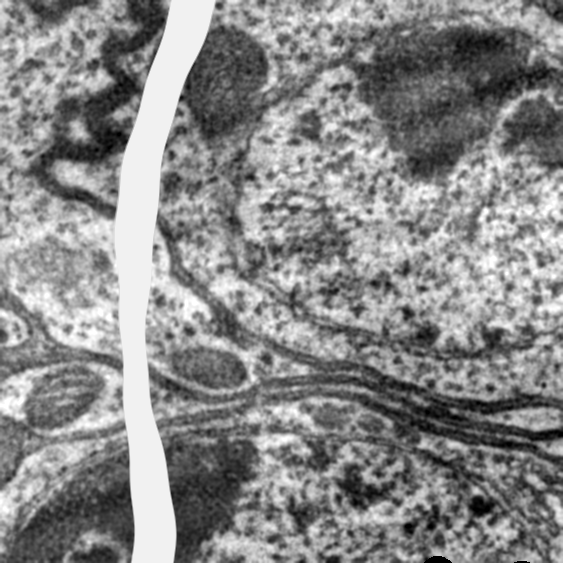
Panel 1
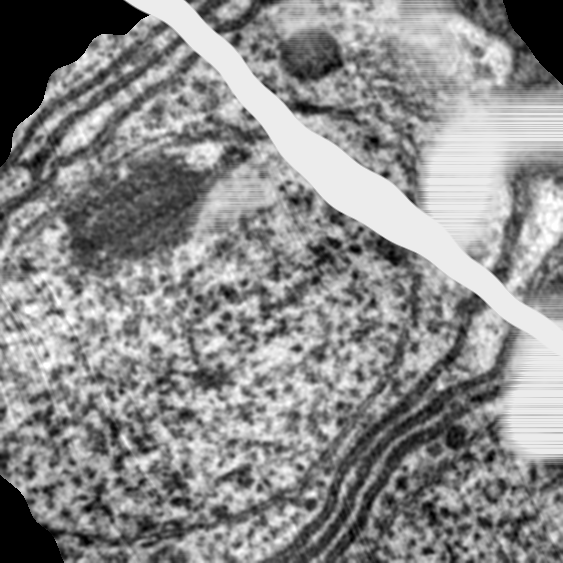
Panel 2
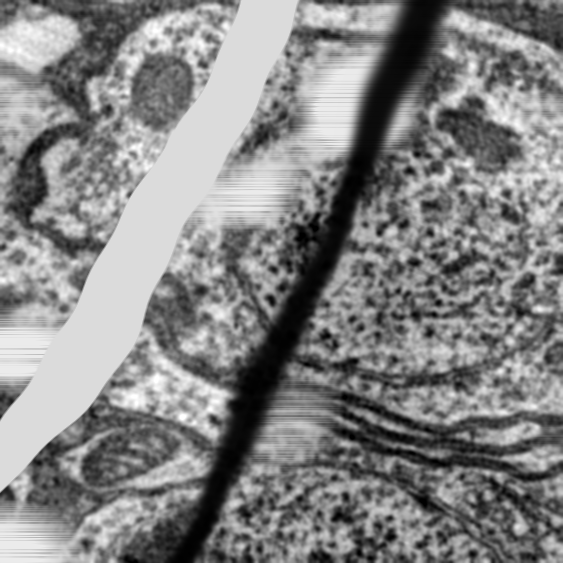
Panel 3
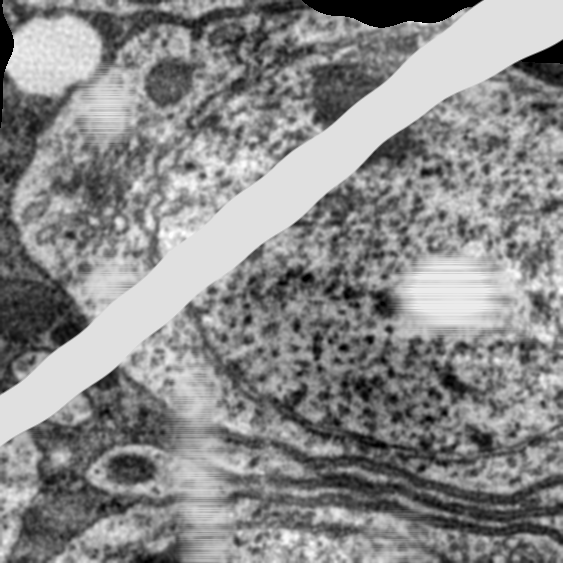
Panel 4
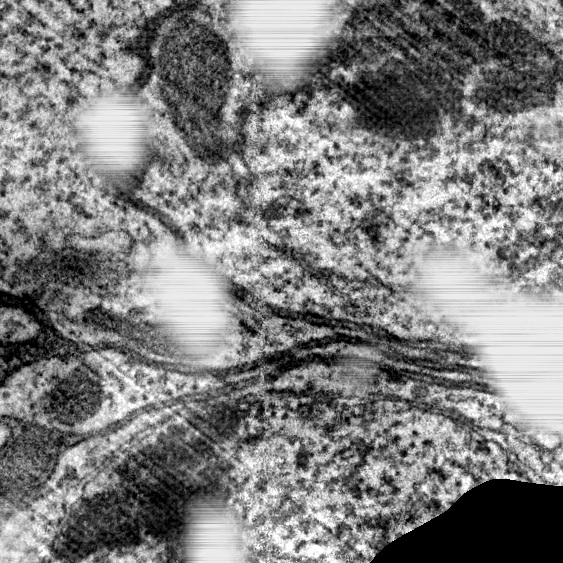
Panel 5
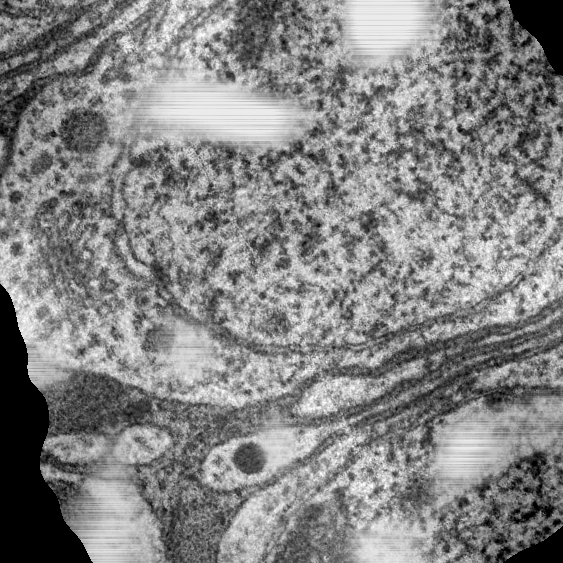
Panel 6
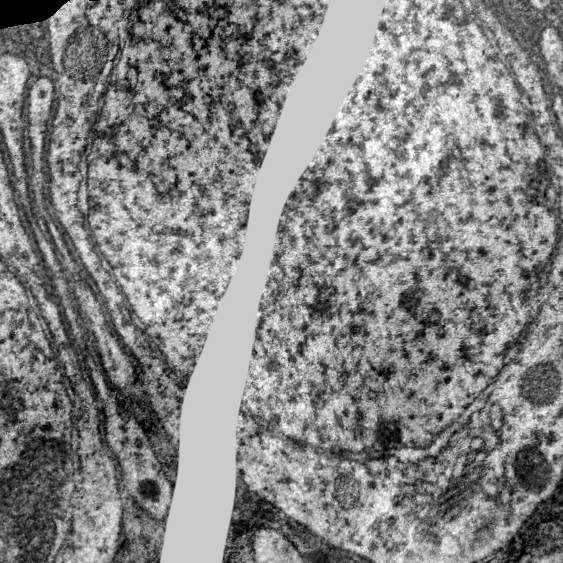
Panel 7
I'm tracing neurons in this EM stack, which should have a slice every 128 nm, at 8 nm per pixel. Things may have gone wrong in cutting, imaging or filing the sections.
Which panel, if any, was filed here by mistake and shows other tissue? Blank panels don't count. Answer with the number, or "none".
none

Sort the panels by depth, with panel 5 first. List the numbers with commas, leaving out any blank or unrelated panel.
5, 1, 3, 2, 4, 6, 7

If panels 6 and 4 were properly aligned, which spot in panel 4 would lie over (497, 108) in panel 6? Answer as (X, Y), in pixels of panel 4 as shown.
(556, 304)

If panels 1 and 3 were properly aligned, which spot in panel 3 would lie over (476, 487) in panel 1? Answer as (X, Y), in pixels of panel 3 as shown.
(439, 503)

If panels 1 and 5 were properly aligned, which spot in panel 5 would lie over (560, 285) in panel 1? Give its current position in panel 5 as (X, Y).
(546, 227)

